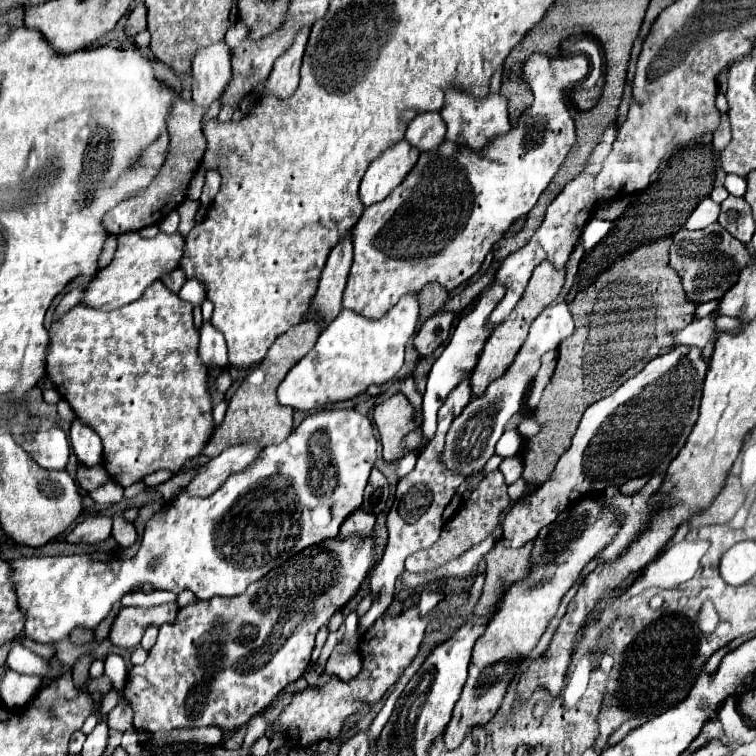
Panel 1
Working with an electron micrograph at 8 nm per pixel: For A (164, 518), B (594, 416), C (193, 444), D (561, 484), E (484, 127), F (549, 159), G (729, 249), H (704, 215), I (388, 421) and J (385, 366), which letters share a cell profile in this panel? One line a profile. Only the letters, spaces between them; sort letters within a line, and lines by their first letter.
A
B D
C
E
F
G
H
I
J

